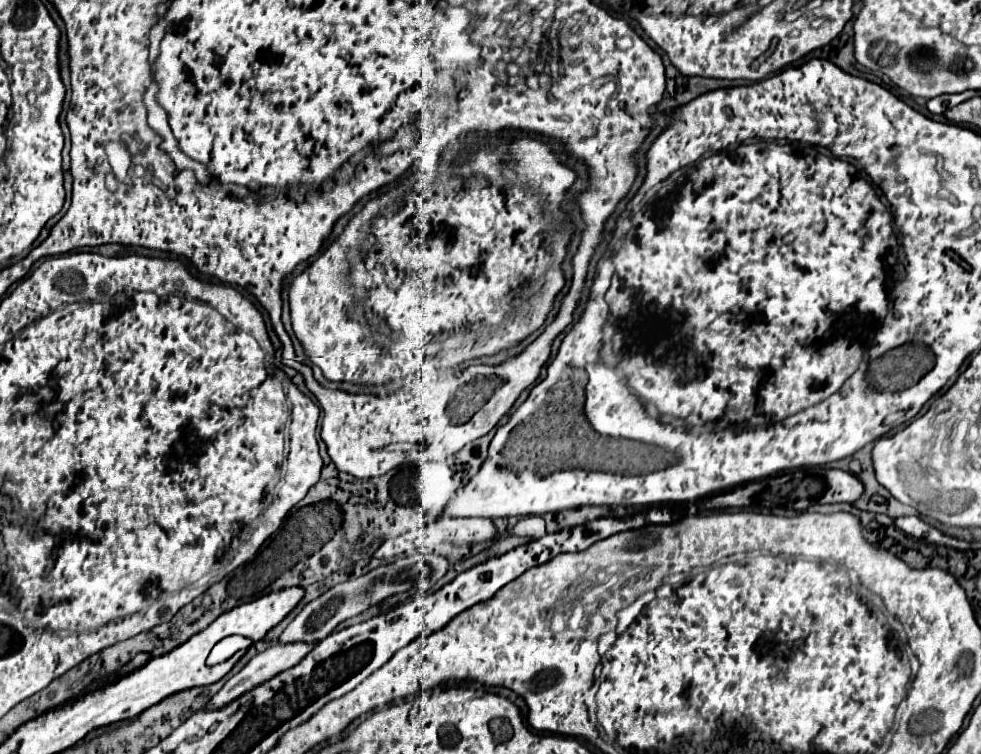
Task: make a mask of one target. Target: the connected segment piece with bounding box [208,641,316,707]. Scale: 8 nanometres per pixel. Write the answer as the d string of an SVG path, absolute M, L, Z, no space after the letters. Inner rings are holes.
M276 643L268 647L266 651L258 653L250 663L236 673L228 683L210 699L208 707L220 707L220 703L228 703L228 699L236 699L236 695L242 695L242 691L250 691L250 687L256 687L260 679L268 679L272 675L278 675L280 671L286 671L288 667L294 667L312 651L316 643Z

